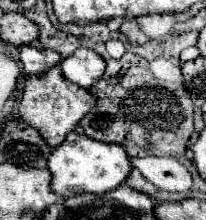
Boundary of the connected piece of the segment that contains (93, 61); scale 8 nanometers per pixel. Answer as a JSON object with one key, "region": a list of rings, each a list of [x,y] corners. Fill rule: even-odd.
{"region":[[[81,47],[71,57],[61,61],[63,77],[83,89],[89,89],[105,73],[105,61],[93,49]]]}

